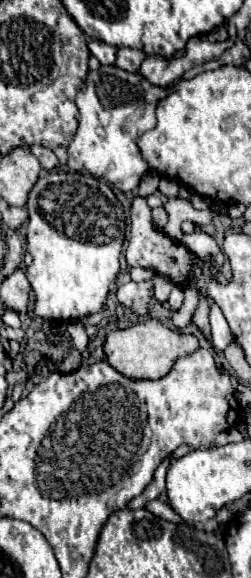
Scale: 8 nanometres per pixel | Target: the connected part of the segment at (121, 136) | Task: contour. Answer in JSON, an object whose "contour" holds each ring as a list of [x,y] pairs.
{"contour":[[[102,66],[96,72],[90,70],[84,80],[84,88],[76,96],[80,124],[68,144],[68,168],[104,178],[122,192],[134,190],[140,178],[148,172],[148,164],[144,162],[136,140],[142,132],[154,128],[154,110],[158,100],[168,92],[170,88],[152,86],[140,74],[124,72],[118,66]]]}

